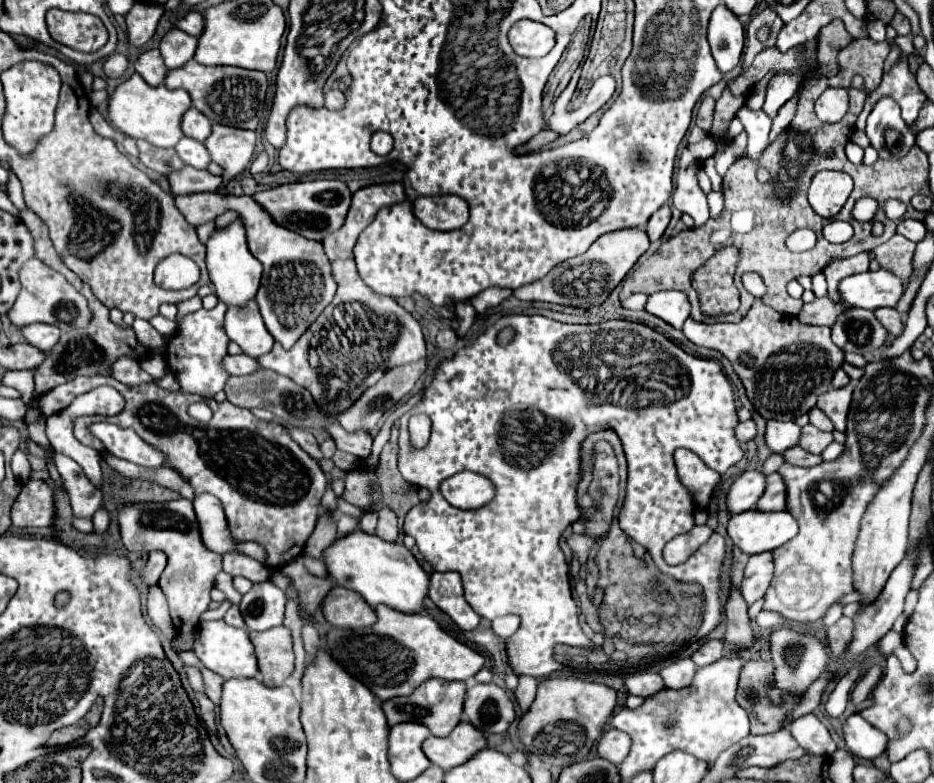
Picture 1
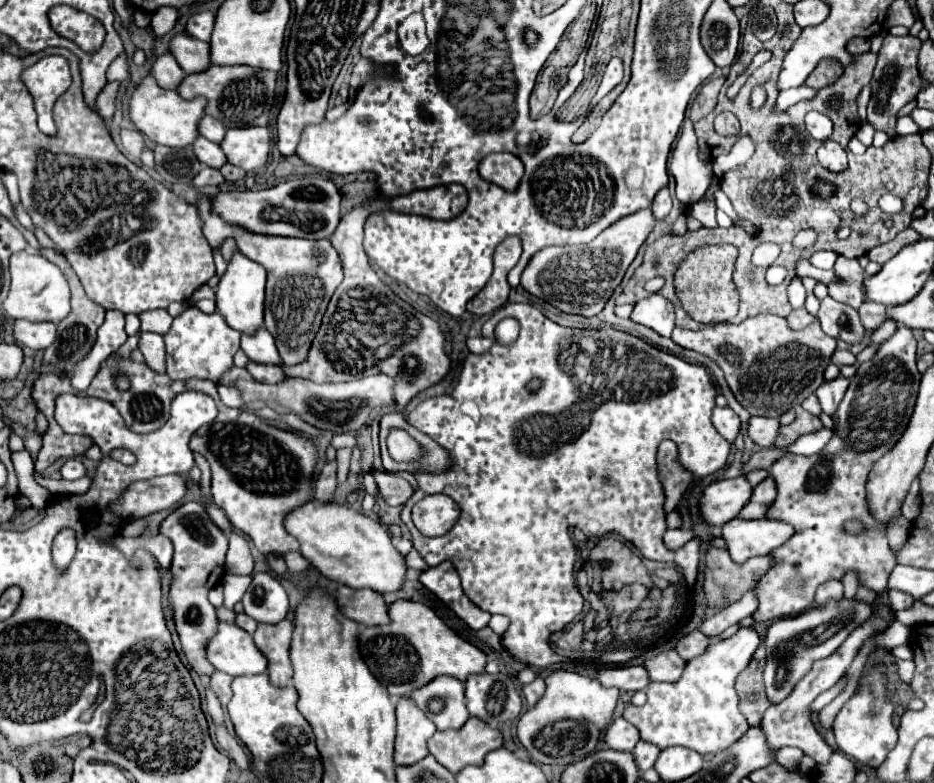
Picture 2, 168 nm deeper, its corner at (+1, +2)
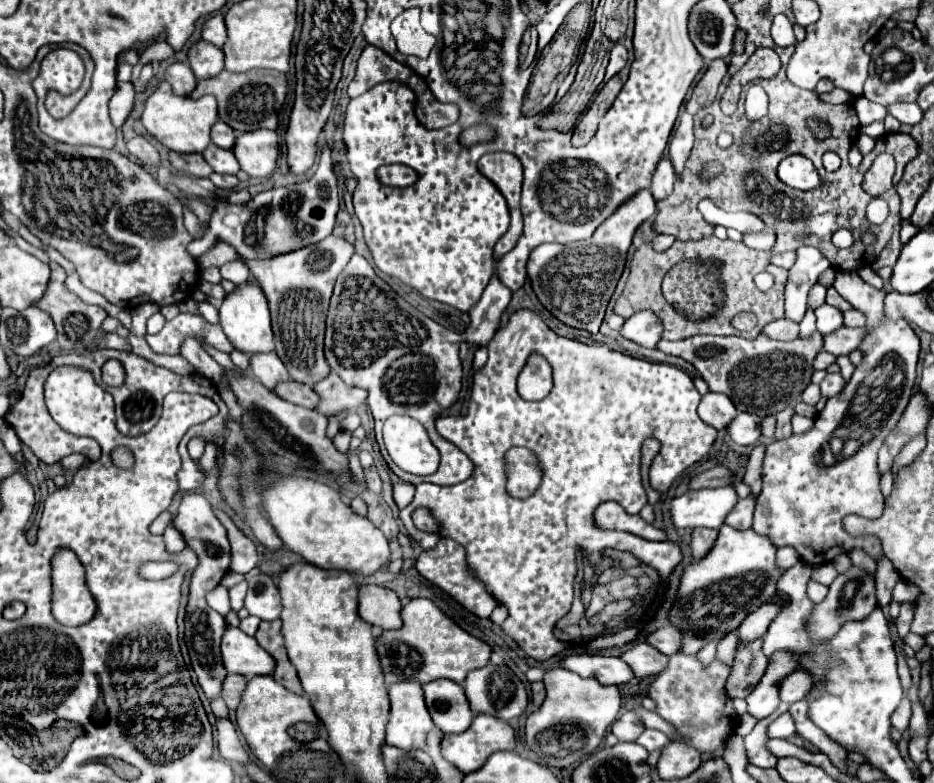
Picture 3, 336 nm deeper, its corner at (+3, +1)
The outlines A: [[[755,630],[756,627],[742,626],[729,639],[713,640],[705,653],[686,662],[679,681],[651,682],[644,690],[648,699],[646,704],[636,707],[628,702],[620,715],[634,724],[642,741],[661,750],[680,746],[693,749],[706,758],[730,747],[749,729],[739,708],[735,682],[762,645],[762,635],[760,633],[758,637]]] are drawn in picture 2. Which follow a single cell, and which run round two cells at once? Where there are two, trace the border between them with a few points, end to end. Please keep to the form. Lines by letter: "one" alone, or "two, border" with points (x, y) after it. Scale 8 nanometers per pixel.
A: one

